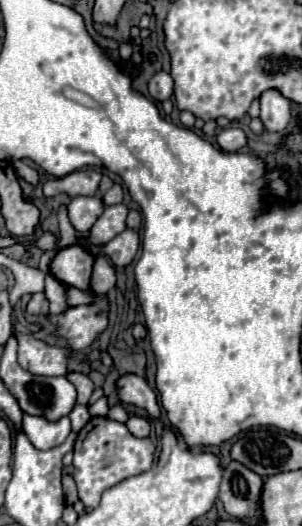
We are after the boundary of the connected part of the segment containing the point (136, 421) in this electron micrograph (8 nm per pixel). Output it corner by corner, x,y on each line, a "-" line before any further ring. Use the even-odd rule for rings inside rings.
131,416
131,418
127,420
127,428
129,428
129,432
131,432
133,436
137,436
137,438
145,438
145,436
149,436
149,432
151,432
149,420
147,420
147,418
141,418
141,416

